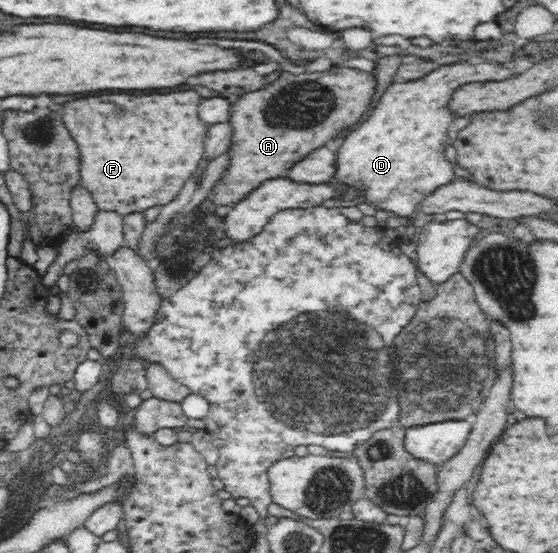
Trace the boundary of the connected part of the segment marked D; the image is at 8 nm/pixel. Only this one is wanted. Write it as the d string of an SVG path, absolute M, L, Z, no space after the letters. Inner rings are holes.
M452 64L444 66L440 70L430 72L428 76L404 84L392 84L384 98L378 102L374 108L372 116L368 116L344 142L340 150L340 160L338 160L338 172L336 177L346 180L358 180L366 182L366 192L364 201L369 203L376 210L387 211L388 214L398 217L410 217L416 214L419 203L432 192L436 192L442 186L448 186L456 182L460 177L456 175L456 163L449 162L446 152L452 144L450 138L450 128L454 124L457 116L452 110L452 100L454 94L460 86L476 82L476 80L508 80L516 74L516 68L504 66L502 64L482 64L482 66L464 66L464 64Z

